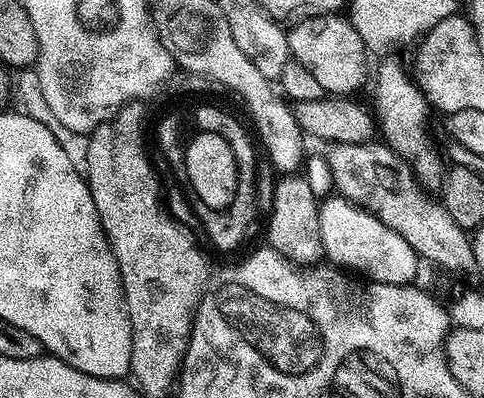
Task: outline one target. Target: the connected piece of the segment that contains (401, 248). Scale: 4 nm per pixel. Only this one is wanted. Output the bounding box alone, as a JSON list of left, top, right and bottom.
[318,197,420,285]

